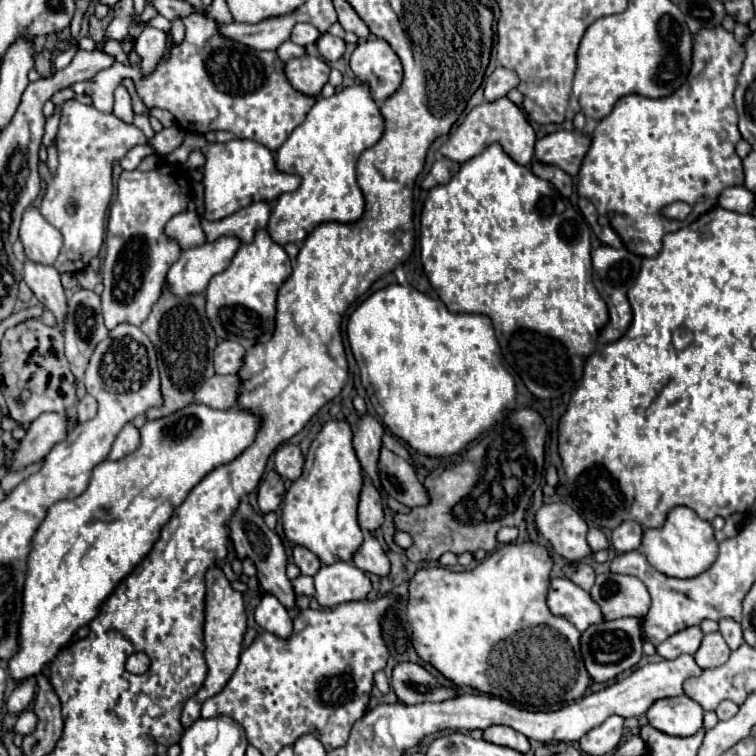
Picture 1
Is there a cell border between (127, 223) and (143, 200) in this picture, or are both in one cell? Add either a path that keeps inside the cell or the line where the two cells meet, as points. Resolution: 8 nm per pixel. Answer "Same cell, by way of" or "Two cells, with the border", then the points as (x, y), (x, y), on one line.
Same cell, by way of (126, 204)

